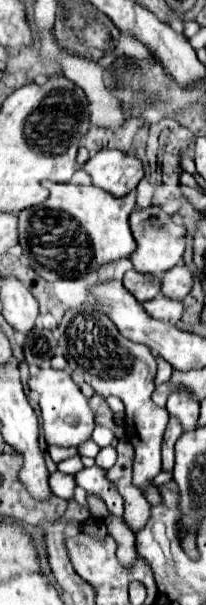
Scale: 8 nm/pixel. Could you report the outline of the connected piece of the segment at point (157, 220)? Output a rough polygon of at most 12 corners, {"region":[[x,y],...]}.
{"region":[[161,208],[133,212],[133,268],[161,276],[185,252],[185,228]]}

